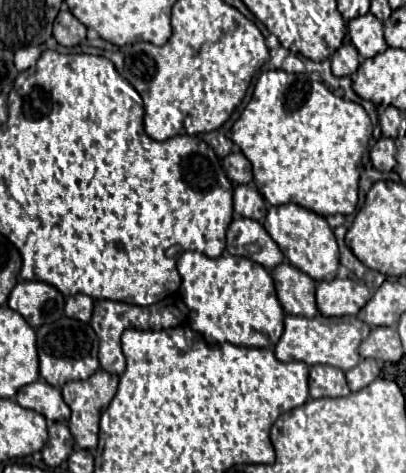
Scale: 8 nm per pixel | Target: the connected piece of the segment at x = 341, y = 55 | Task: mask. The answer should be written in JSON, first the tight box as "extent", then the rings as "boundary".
{"extent":[331,44,359,76],"boundary":[[[353,44],[341,46],[331,58],[331,70],[335,76],[353,76],[359,68],[359,52]]]}

